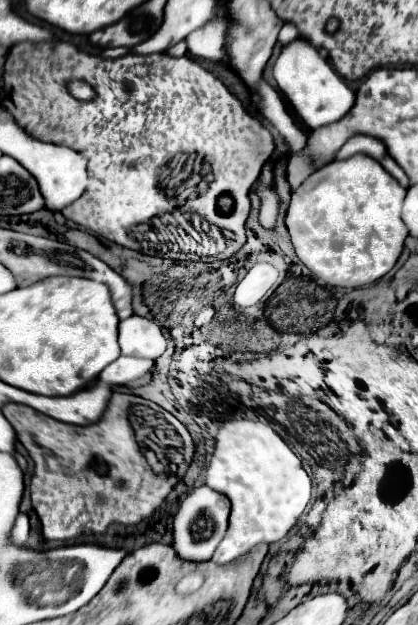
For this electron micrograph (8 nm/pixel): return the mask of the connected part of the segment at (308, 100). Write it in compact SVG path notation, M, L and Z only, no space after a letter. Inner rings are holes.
M301 37L281 49L273 66L273 77L309 129L319 129L331 125L333 121L341 121L341 117L349 113L355 101L355 92L335 73L333 66L319 55L317 47ZM293 77L297 77L297 85L293 85Z

